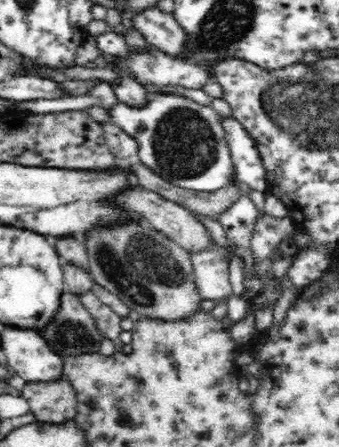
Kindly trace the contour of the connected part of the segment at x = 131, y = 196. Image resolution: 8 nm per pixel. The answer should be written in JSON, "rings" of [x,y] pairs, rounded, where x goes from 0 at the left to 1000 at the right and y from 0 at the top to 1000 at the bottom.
{"rings":[[[410,416],[369,425],[357,438],[339,443],[339,452],[345,452],[345,465],[375,470],[375,474],[386,474],[386,479],[404,479],[410,488],[440,492],[457,515],[469,515],[469,519],[507,532],[549,562],[569,564],[569,559],[605,559],[605,555],[617,555],[611,546],[617,546],[617,537],[622,537],[622,526],[617,526],[605,506],[569,485],[569,477],[563,477],[558,468],[534,463],[534,459],[525,459],[519,452],[487,447],[487,443],[475,443],[475,438],[457,434],[457,430],[416,425]]]}

